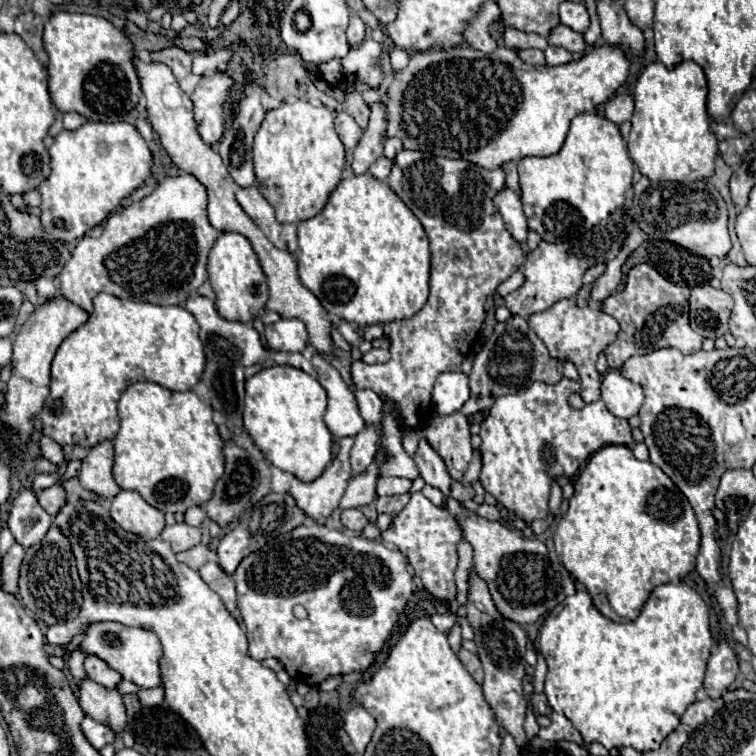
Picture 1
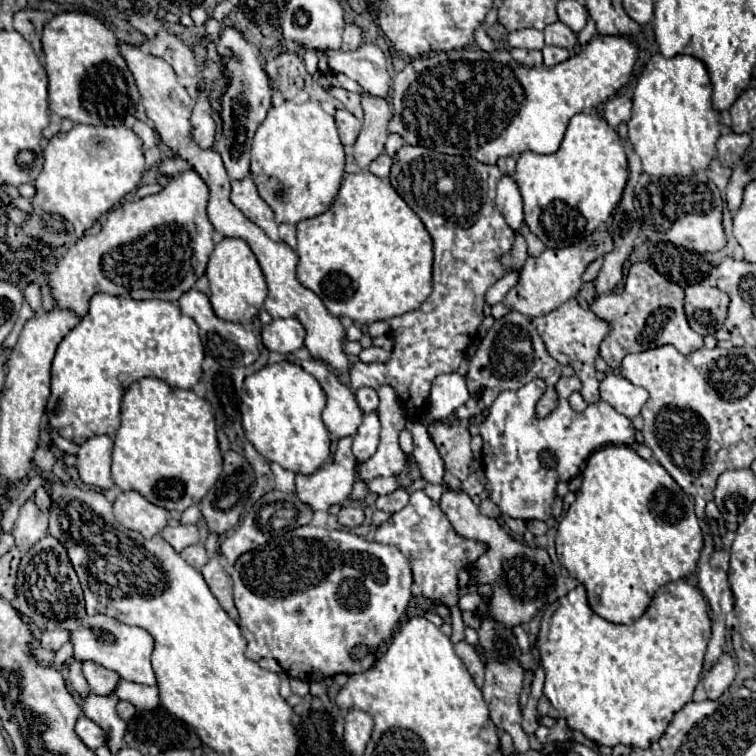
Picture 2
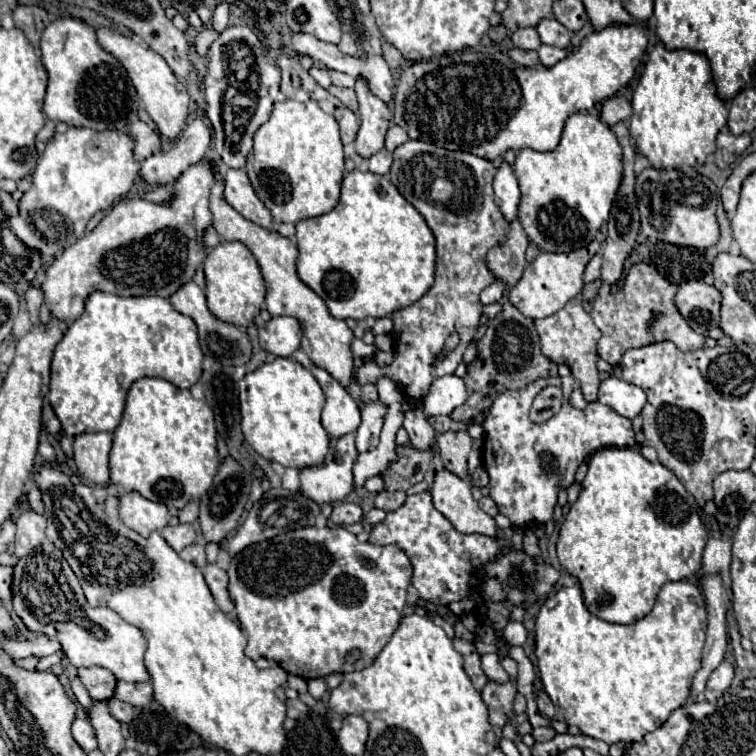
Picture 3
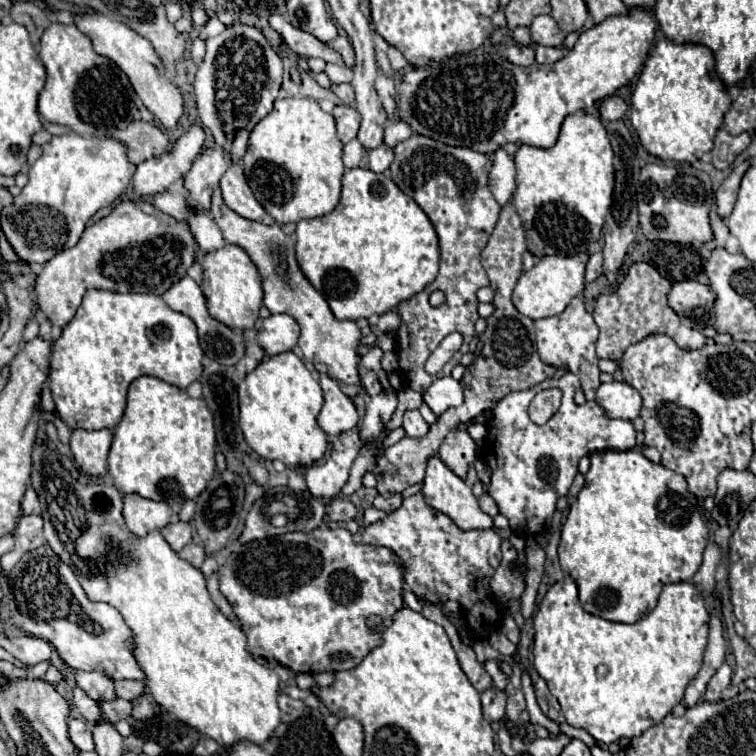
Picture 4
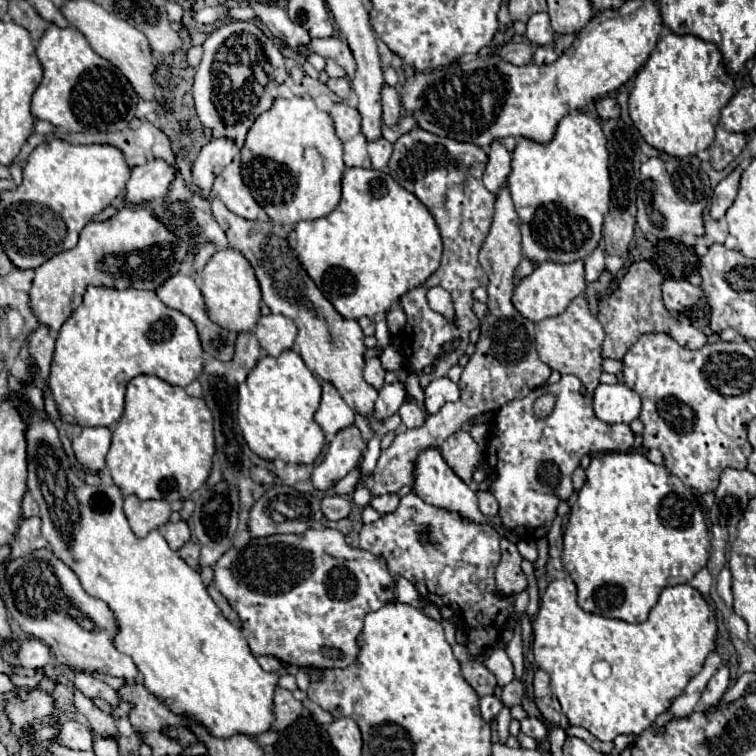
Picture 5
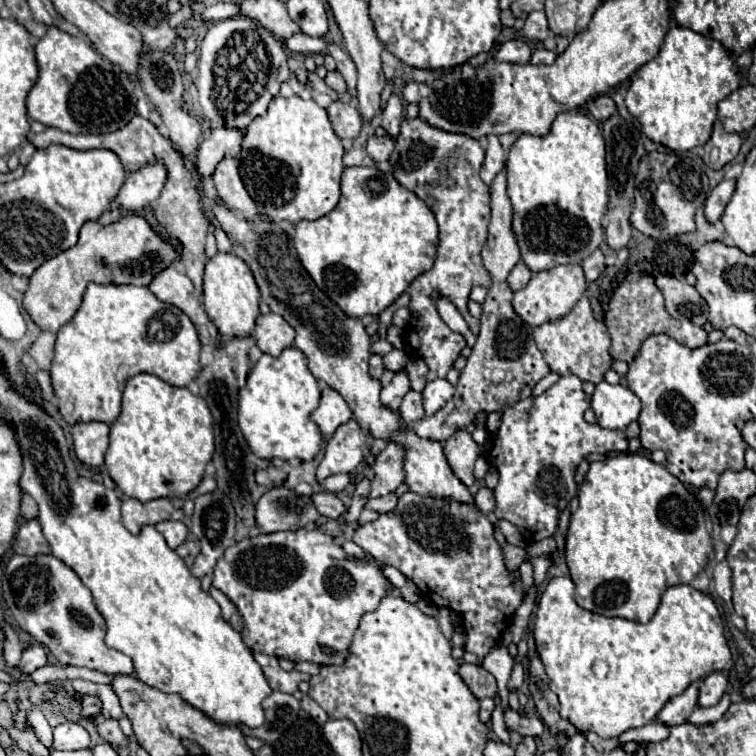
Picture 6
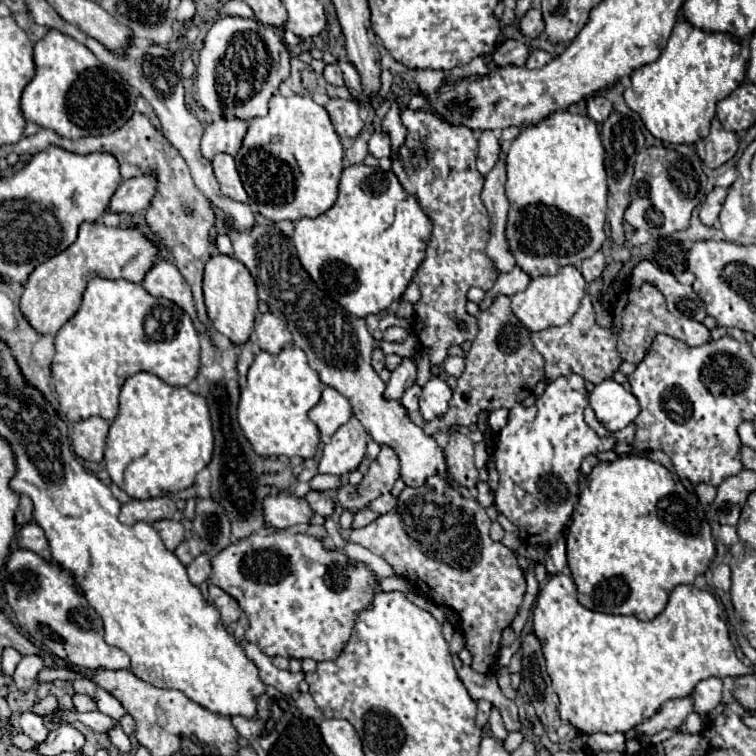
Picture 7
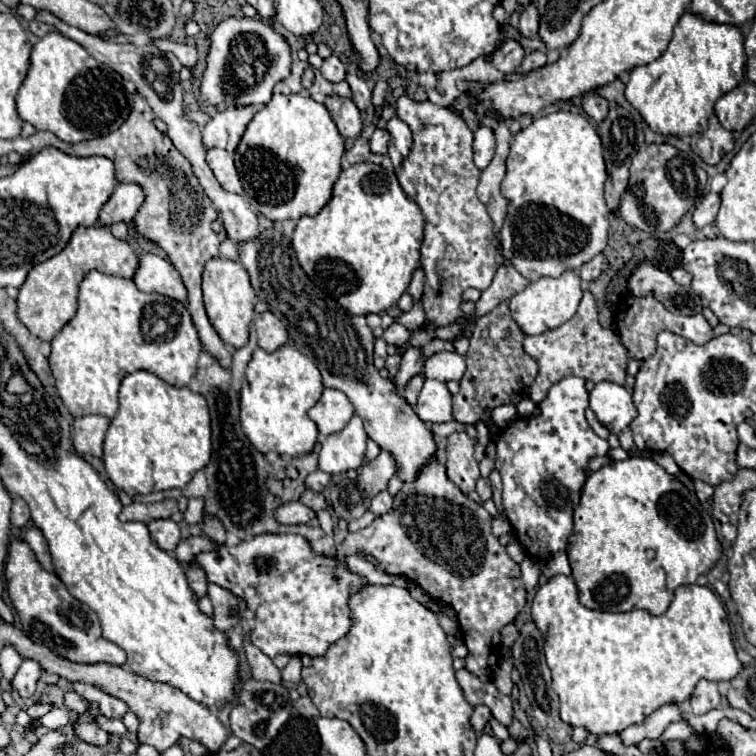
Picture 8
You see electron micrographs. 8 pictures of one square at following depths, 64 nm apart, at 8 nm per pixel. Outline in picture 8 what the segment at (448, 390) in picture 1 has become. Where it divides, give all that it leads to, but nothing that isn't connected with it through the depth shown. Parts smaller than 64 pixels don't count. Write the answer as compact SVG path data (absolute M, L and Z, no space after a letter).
M424 380L424 388L418 396L416 412L426 424L455 421L452 414L452 394L446 388L446 382Z

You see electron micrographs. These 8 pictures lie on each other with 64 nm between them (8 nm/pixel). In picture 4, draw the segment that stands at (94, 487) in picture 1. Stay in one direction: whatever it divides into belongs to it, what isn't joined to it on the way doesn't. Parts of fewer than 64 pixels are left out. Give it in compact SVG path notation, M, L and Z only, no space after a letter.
M74 430L70 438L70 448L80 470L92 478L102 478L108 474L108 450L112 444L110 430Z

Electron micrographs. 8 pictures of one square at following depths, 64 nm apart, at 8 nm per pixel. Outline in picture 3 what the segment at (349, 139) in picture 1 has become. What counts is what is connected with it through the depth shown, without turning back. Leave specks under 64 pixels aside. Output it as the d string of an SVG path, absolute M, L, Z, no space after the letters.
M336 108L334 118L340 126L340 136L342 136L342 144L352 144L356 140L358 128L360 128L360 118L348 110L348 108Z

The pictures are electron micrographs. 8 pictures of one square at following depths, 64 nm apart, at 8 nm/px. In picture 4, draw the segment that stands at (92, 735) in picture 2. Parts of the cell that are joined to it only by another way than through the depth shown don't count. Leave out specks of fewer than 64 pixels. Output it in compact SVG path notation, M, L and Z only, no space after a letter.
M70 720L68 722L68 734L70 734L70 740L74 742L74 746L80 750L80 752L86 752L86 750L94 750L94 740L92 740L92 730L88 726L86 720Z

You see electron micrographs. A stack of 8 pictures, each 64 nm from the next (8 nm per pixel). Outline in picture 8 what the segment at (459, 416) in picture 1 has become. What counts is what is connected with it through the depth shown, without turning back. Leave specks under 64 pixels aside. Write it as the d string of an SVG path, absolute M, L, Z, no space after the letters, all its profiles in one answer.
M466 432L448 436L446 474L462 492L474 490L476 480L480 478L478 462L474 460L474 440Z

